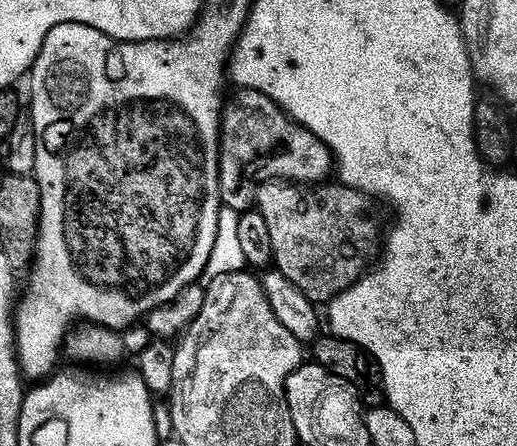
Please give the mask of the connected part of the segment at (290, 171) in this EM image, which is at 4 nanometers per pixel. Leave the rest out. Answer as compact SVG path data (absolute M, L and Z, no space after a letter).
M237 88L236 94L229 96L222 105L220 118L220 166L218 183L220 199L227 208L233 211L247 210L250 205L250 185L248 177L256 179L279 179L293 183L320 183L328 172L334 169L334 154L328 145L318 139L304 125L292 120L282 106L264 94L263 89Z

